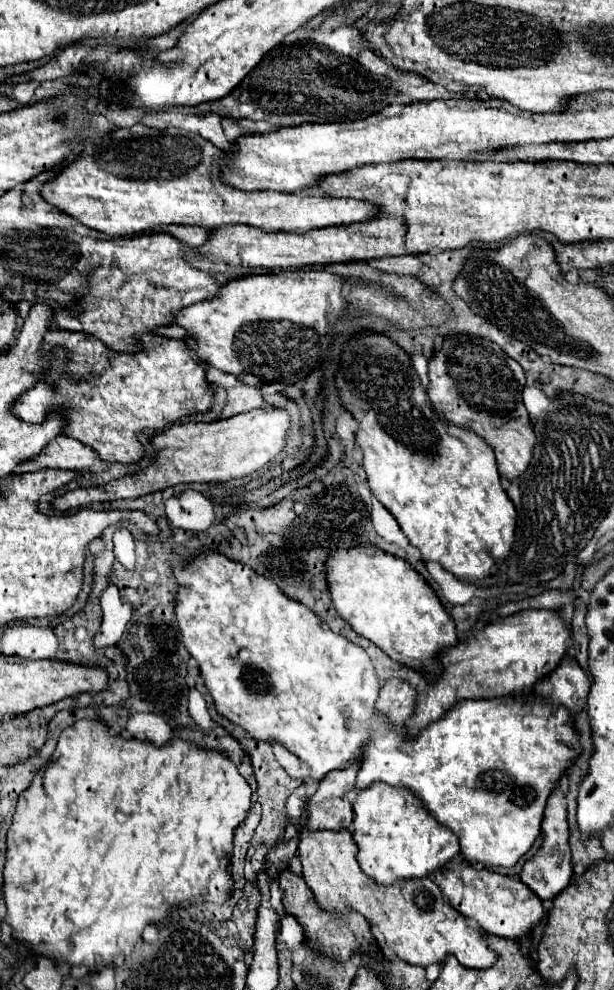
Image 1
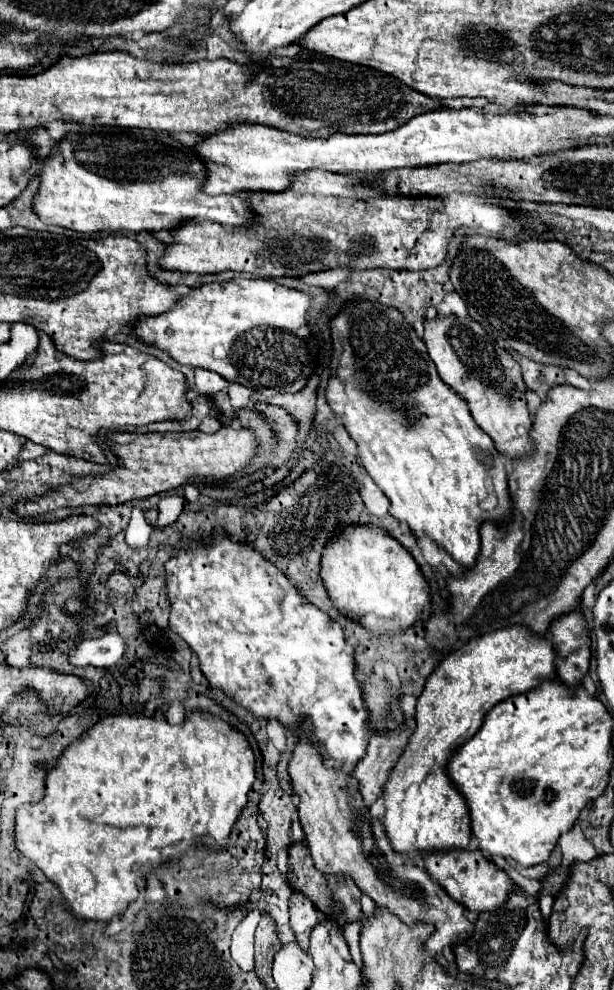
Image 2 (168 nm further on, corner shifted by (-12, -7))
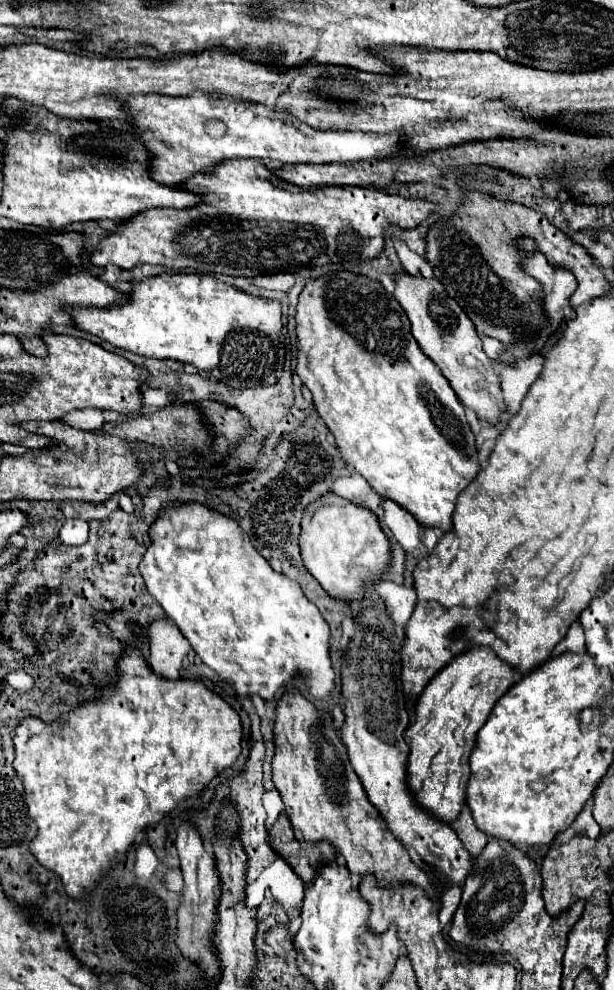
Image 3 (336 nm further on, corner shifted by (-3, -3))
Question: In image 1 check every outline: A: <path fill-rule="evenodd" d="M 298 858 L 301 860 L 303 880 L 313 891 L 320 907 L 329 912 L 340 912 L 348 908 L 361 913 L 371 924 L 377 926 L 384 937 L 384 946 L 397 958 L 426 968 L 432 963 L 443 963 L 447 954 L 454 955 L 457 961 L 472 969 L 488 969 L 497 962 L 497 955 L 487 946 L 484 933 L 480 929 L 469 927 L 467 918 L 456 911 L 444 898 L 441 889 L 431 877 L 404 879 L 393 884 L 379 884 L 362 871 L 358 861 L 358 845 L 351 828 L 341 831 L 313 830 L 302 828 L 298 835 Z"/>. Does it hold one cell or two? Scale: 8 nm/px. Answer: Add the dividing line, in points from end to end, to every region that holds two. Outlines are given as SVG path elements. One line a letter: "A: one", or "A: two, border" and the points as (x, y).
A: one

